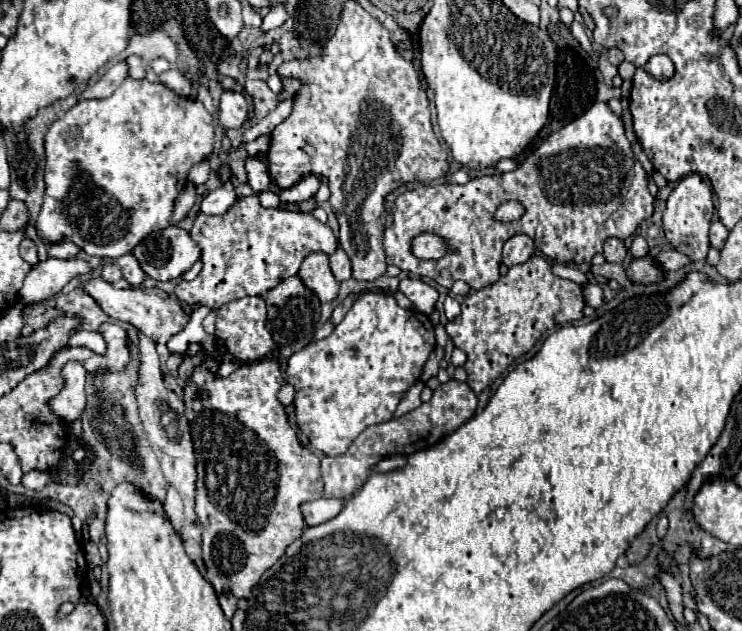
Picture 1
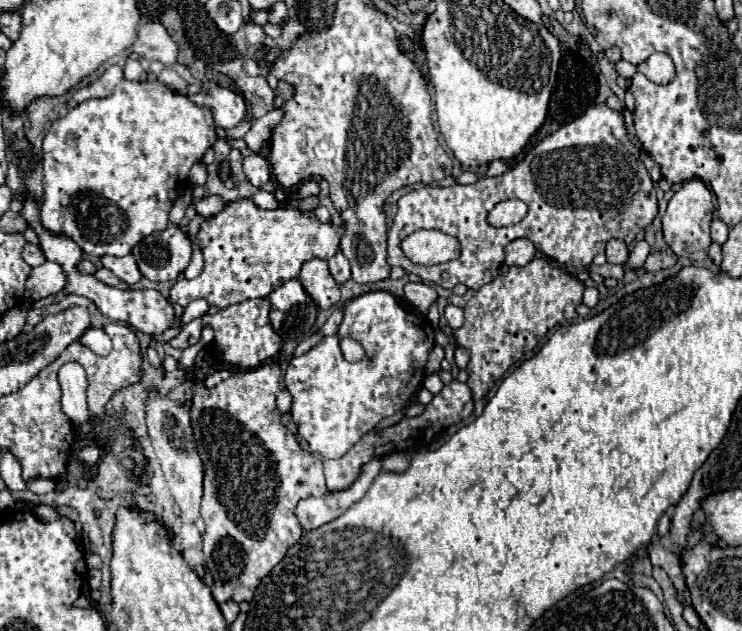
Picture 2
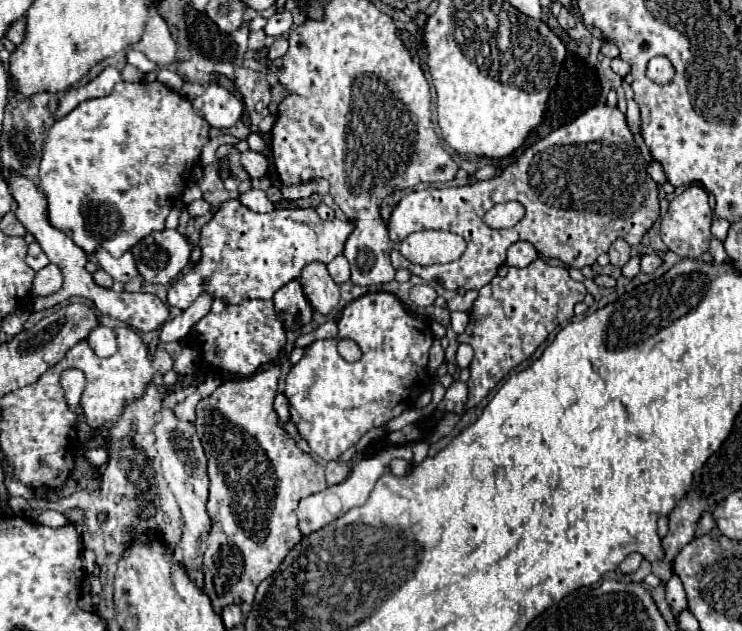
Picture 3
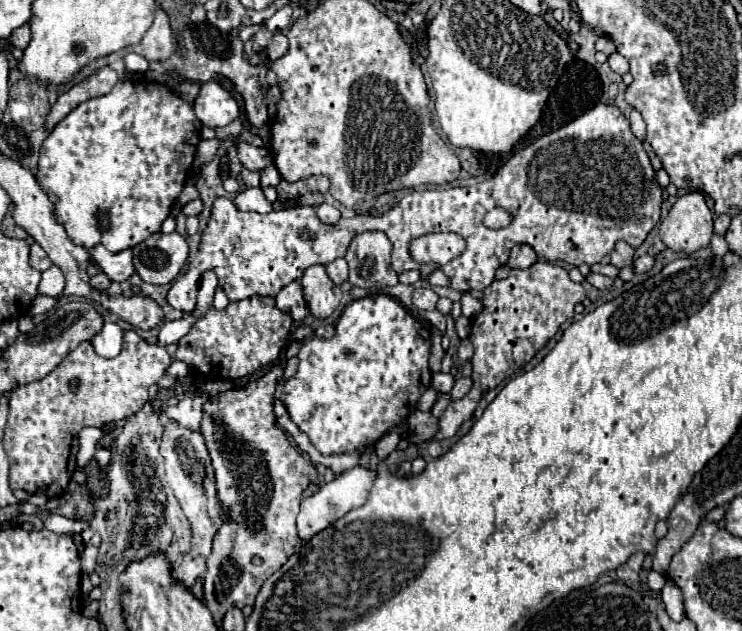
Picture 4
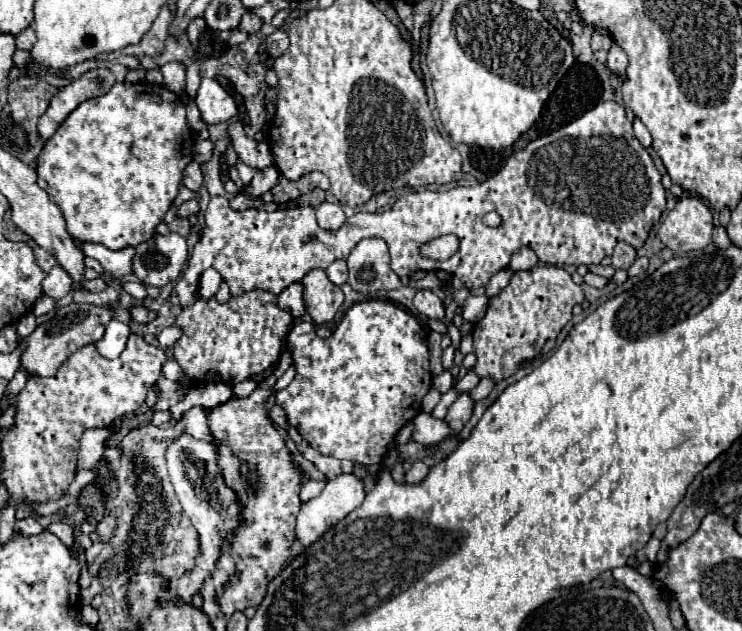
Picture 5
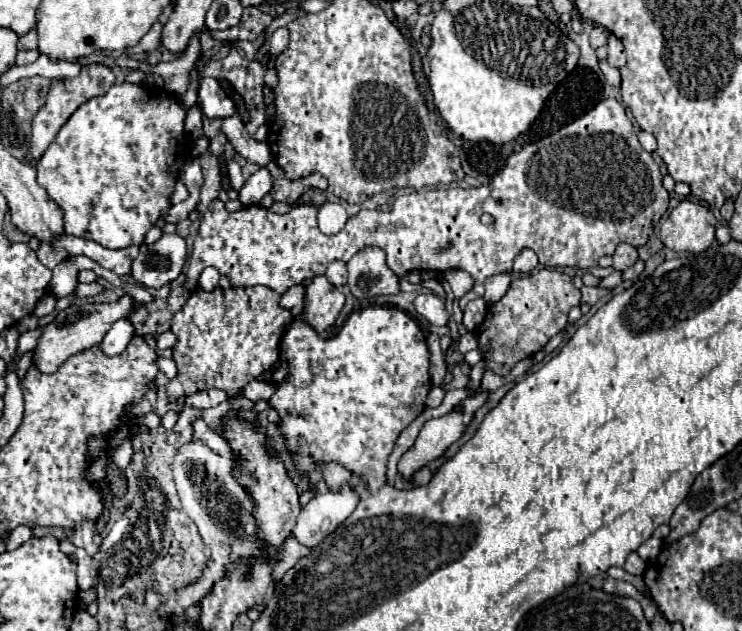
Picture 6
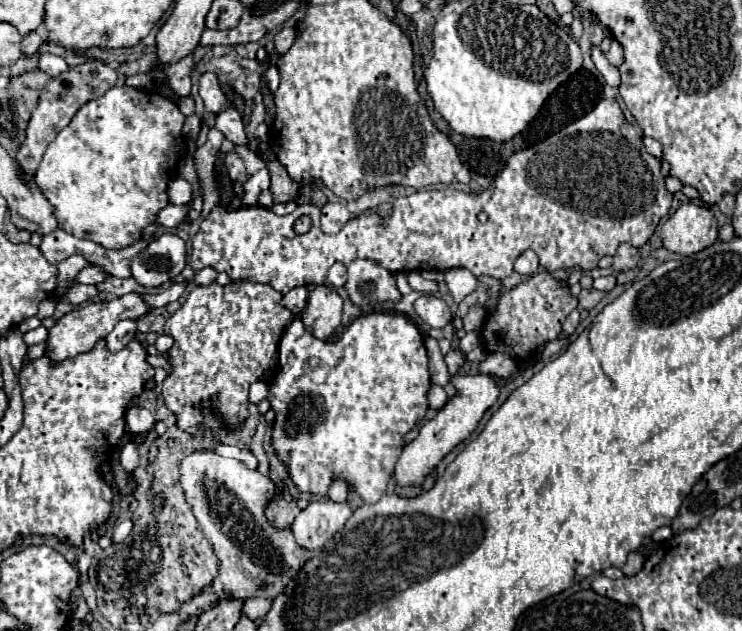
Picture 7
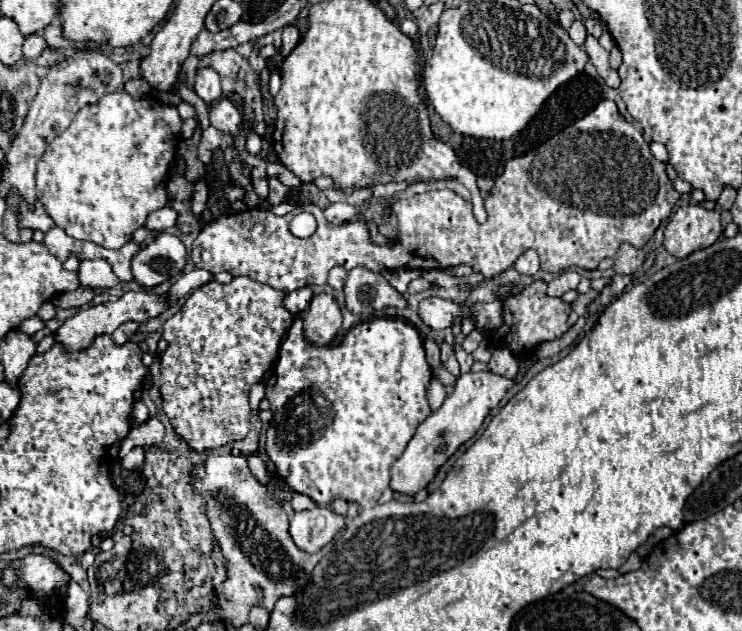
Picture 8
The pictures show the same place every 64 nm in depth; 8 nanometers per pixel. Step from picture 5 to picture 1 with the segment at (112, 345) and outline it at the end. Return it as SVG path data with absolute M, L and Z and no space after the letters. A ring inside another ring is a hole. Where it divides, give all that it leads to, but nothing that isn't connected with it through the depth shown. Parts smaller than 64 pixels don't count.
M78 330L76 334L72 334L70 346L84 346L90 348L96 354L104 354L106 352L106 340L100 332L86 332L86 330Z

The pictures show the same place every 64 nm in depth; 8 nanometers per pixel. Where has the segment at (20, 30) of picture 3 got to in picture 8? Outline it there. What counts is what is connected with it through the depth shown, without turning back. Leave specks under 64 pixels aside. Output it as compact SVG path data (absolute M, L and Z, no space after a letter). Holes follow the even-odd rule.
M32 34L24 40L24 56L26 58L38 58L46 48L48 46L40 34Z

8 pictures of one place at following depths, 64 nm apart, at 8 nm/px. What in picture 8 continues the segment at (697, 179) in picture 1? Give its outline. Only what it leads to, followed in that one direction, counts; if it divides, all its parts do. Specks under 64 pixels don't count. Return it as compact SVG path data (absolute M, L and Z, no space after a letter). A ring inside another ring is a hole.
M700 204L680 206L664 230L664 246L676 258L686 258L696 250L712 246L722 236L720 214Z

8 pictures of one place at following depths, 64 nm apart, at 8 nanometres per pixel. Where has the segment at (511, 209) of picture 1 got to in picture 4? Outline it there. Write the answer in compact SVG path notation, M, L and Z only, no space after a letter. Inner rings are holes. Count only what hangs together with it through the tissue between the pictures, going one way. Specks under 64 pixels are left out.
M496 207L487 212L483 219L484 226L492 229L500 229L508 226L512 221L512 216L504 209Z

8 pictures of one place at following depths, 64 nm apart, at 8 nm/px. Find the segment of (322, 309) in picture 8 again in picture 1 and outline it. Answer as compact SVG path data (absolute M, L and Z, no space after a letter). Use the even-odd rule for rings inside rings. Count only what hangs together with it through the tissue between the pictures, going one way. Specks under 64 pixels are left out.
M314 252L306 256L300 266L298 276L304 282L304 286L310 288L320 298L322 304L328 304L338 296L338 282L330 272L326 254Z

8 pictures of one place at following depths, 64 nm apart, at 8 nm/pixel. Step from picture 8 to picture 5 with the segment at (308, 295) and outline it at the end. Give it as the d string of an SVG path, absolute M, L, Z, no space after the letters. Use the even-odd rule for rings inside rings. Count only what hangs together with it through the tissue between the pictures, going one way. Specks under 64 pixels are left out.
M296 282L292 286L288 286L280 296L278 296L278 306L282 310L288 310L294 318L300 318L304 314L304 300L302 300L302 284Z

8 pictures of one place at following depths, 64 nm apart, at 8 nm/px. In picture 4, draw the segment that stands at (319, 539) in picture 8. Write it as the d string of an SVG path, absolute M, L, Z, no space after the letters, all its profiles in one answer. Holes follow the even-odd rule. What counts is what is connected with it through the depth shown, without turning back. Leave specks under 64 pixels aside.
M354 466L352 470L346 470L346 472L338 474L334 480L330 480L318 494L304 498L302 504L300 504L300 514L298 514L298 536L300 536L300 540L308 542L314 534L322 532L330 524L334 524L336 520L346 516L350 510L362 506L368 498L374 476L376 476L374 472L370 472L362 466Z

